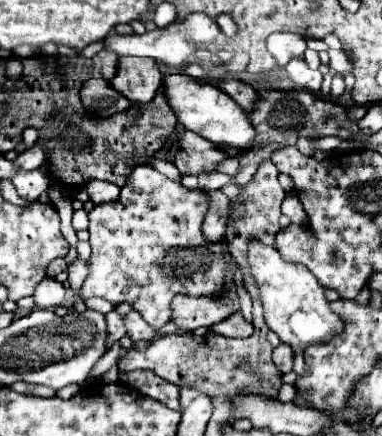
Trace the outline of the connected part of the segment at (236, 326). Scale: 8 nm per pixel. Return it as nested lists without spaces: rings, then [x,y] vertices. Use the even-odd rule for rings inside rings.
[[[235,312],[227,320],[211,326],[209,330],[215,332],[215,334],[219,334],[219,336],[227,336],[227,338],[247,338],[247,336],[253,334],[253,326],[245,322],[245,318],[243,318],[241,312]]]

